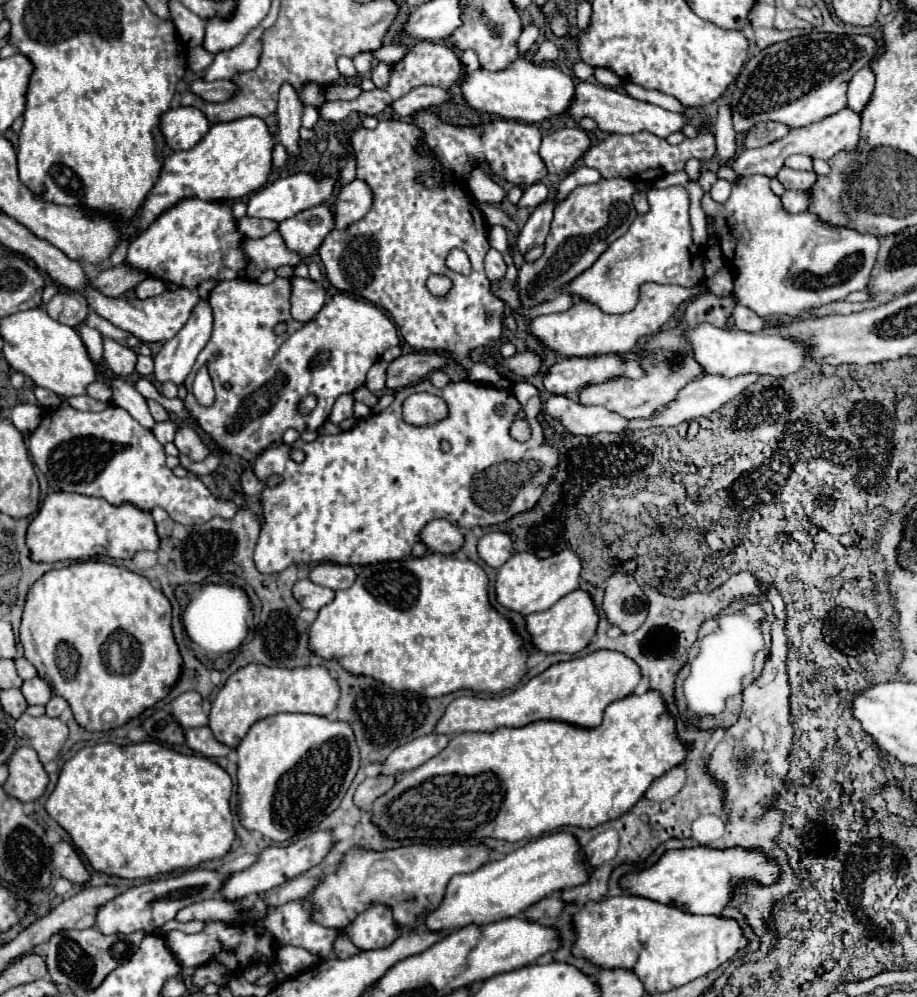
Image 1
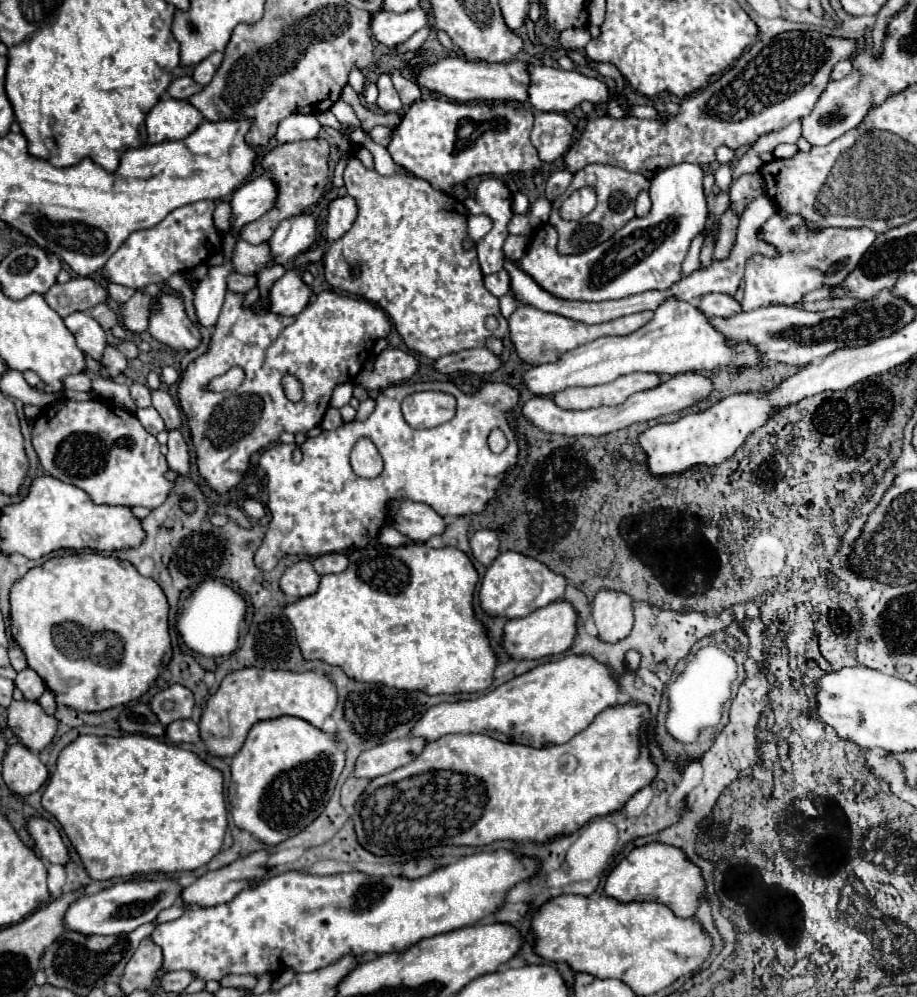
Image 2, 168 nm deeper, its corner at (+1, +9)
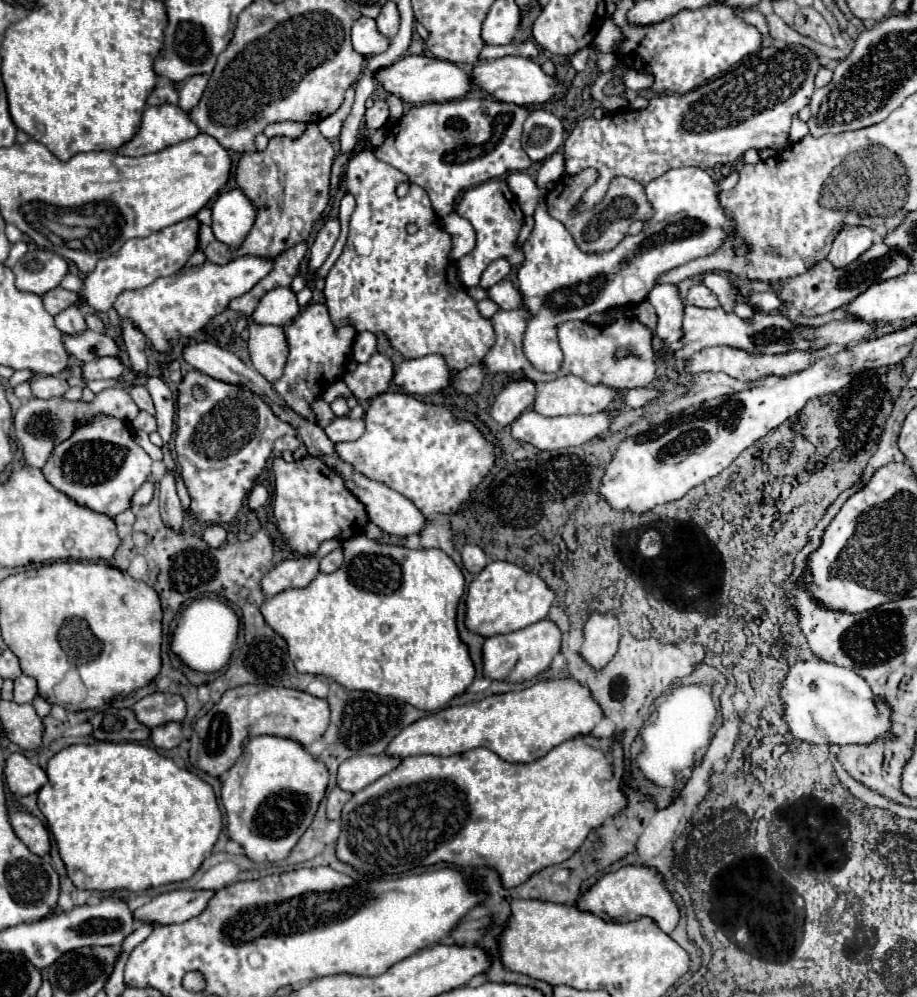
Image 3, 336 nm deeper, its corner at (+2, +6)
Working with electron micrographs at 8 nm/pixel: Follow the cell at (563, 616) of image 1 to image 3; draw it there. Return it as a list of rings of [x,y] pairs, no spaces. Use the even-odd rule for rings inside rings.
[[[548,618],[536,624],[530,624],[522,630],[510,632],[510,634],[490,636],[484,642],[484,650],[482,650],[484,652],[484,676],[494,678],[494,680],[506,680],[506,682],[530,680],[550,666],[552,658],[560,652],[560,642],[562,642],[562,632]]]

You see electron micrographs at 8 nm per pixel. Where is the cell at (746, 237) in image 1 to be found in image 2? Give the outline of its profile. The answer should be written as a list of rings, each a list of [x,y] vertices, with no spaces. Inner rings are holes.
[[[773,215],[761,227],[759,237],[767,243],[773,243],[781,255],[775,259],[767,259],[763,255],[753,255],[747,261],[745,277],[743,277],[743,299],[741,309],[753,311],[767,305],[797,305],[801,303],[801,295],[813,291],[815,287],[839,285],[861,261],[863,253],[875,241],[875,233],[871,229],[823,229],[813,233],[805,227],[805,221],[797,215],[783,217]]]

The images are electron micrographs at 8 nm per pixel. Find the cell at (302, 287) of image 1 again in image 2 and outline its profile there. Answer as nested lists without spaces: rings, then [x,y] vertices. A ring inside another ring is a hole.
[[[287,271],[271,287],[269,311],[277,315],[299,315],[311,297],[311,289],[301,281],[297,271]]]

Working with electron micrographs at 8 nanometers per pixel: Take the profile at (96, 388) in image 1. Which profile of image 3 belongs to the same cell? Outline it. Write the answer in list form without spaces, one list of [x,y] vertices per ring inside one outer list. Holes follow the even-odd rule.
[[[36,376],[32,382],[32,392],[36,398],[60,398],[68,392],[68,382],[66,378],[58,376]]]

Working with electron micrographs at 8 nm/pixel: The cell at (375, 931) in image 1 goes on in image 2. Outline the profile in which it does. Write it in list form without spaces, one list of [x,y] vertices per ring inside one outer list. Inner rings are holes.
[[[505,849],[461,857],[419,879],[373,877],[359,871],[335,875],[309,875],[303,869],[285,871],[243,889],[225,905],[189,907],[179,919],[157,925],[151,933],[151,941],[163,951],[163,971],[185,969],[203,981],[221,981],[225,975],[253,975],[259,979],[265,973],[277,973],[281,969],[311,973],[333,965],[345,955],[403,953],[425,937],[483,921],[503,905],[505,893],[513,885],[531,879],[535,873],[535,859],[521,861]]]

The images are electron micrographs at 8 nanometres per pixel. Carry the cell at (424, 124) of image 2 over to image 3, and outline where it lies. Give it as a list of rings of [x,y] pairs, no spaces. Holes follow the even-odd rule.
[[[464,98],[464,100],[452,100],[452,102],[432,102],[432,104],[420,104],[412,106],[388,132],[384,144],[380,148],[374,148],[374,156],[400,172],[408,174],[410,182],[422,186],[436,210],[438,216],[448,216],[454,212],[456,196],[462,190],[468,190],[480,182],[488,182],[496,176],[502,176],[506,172],[514,170],[528,170],[532,166],[532,160],[520,146],[522,136],[522,124],[528,118],[530,110],[516,104],[506,104],[490,98]]]

